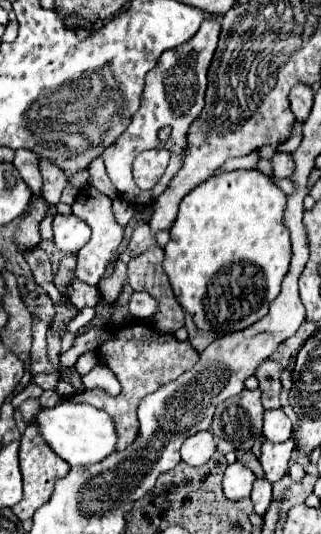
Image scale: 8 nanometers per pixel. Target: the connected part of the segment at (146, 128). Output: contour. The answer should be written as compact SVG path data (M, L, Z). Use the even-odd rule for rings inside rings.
M203 22L199 32L189 42L185 42L183 46L179 46L175 50L167 50L161 54L157 66L151 72L147 72L139 110L133 114L127 130L103 152L107 176L109 176L111 184L117 188L119 196L123 200L127 200L129 204L143 206L143 204L155 202L155 198L159 194L163 194L163 190L169 186L171 176L175 176L179 172L179 168L183 164L183 152L187 150L187 130L189 130L191 122L195 118L199 118L199 114L203 112L203 106L205 106L207 68L211 64L211 58L213 58L215 46L217 46L219 30L221 30L219 22ZM165 126L171 128L171 134L169 134L167 142L161 142L159 130ZM151 148L169 150L171 160L169 160L165 174L161 176L161 180L151 190L141 190L133 180L131 164L137 154L141 154L143 150L151 150Z

